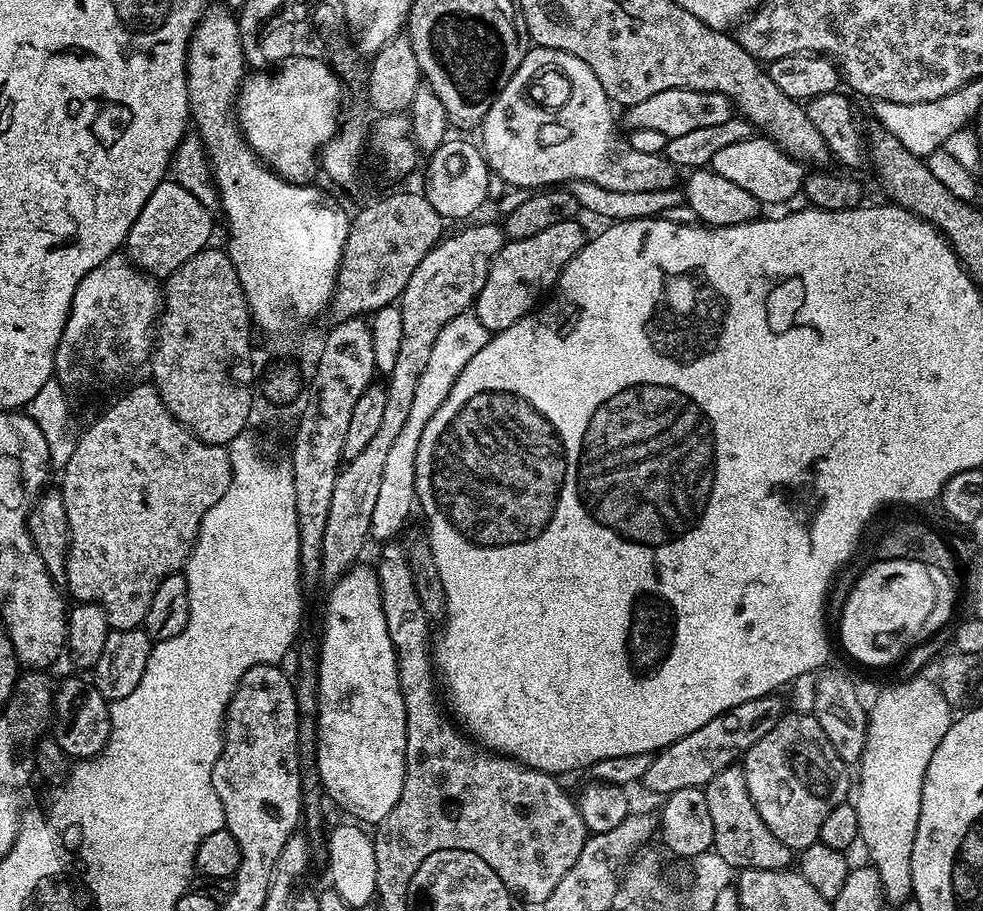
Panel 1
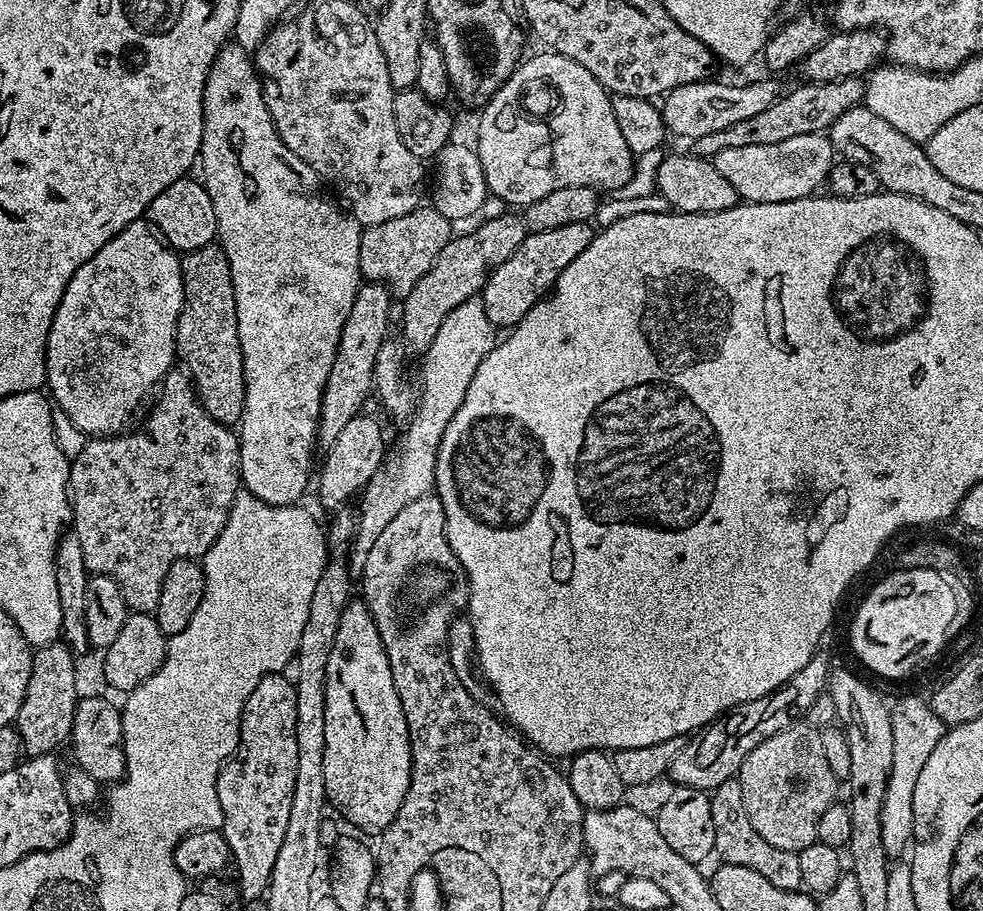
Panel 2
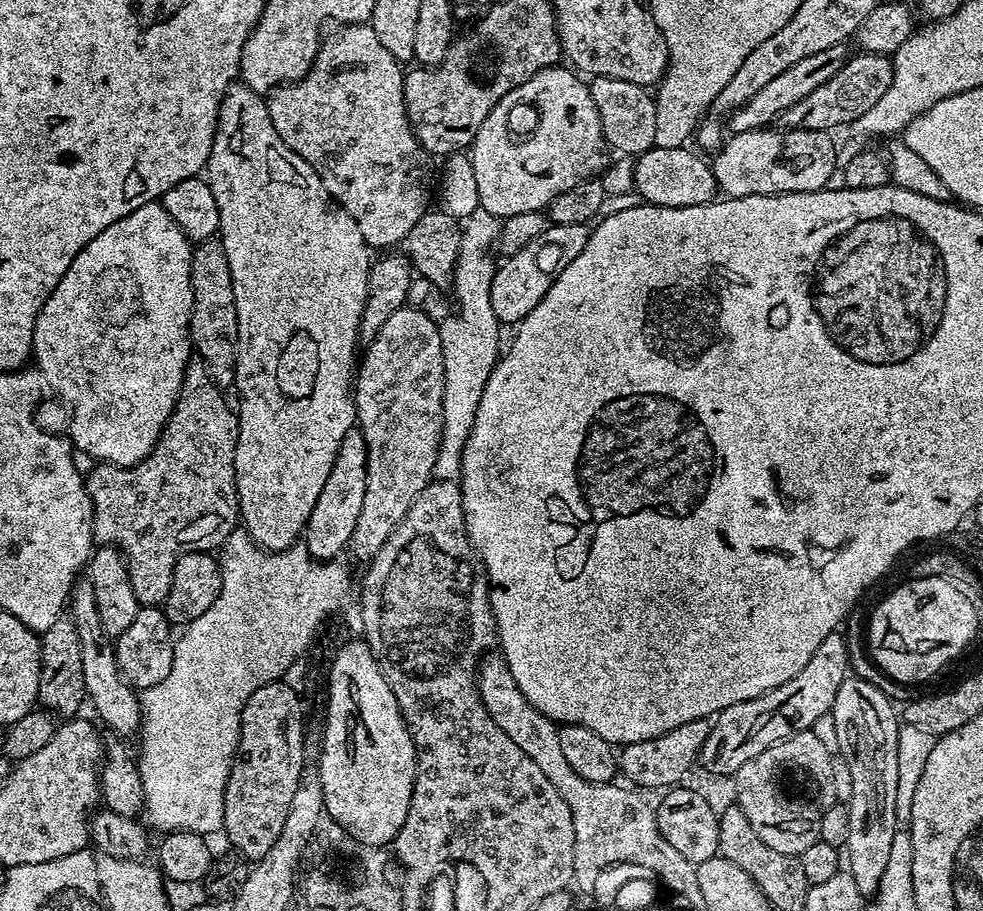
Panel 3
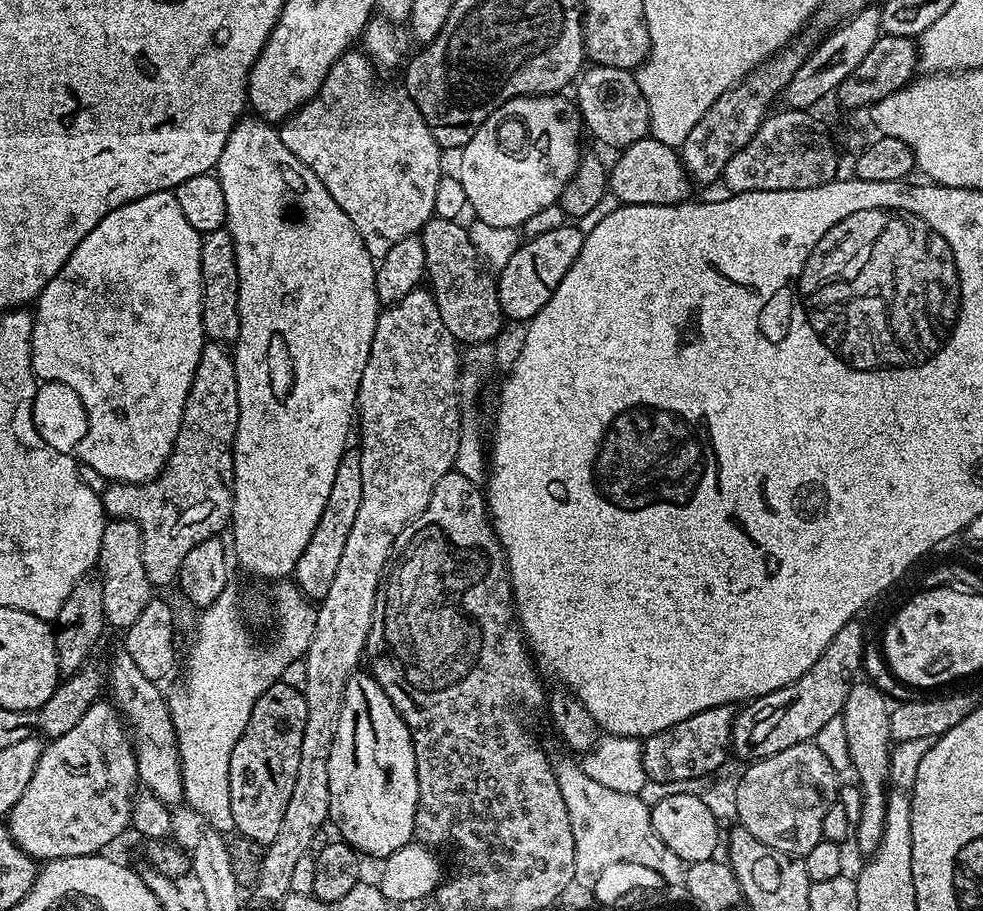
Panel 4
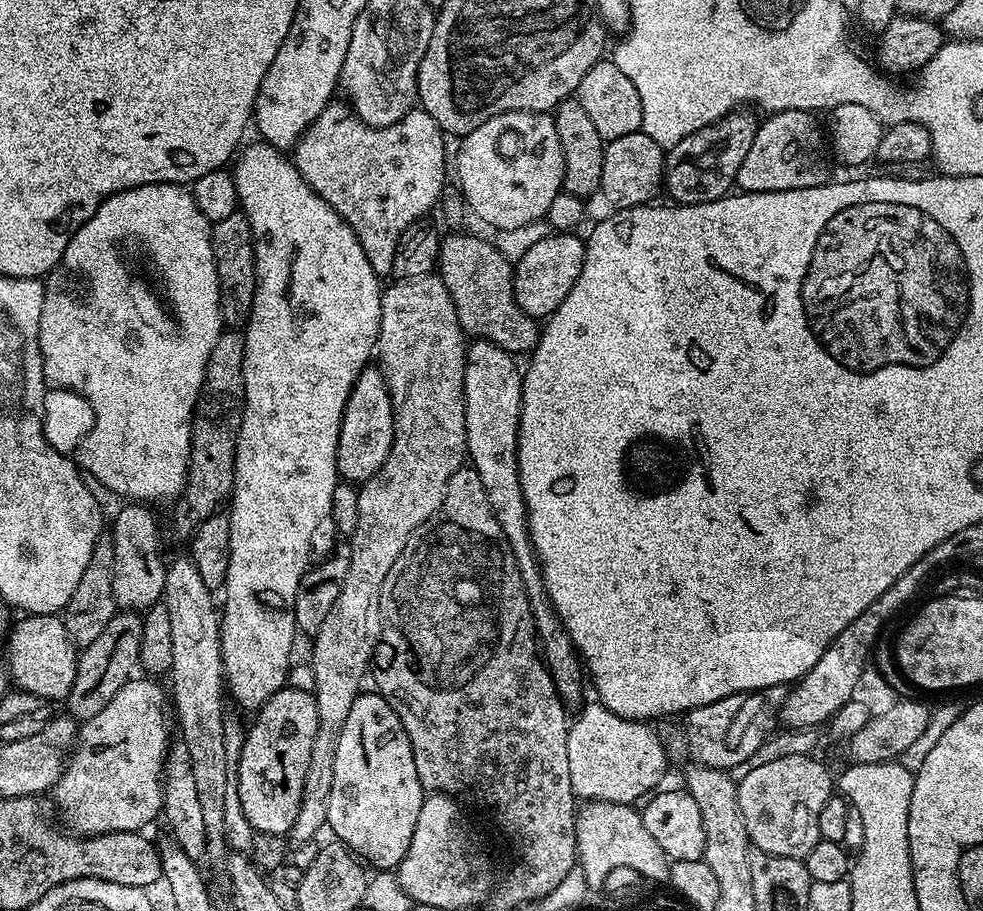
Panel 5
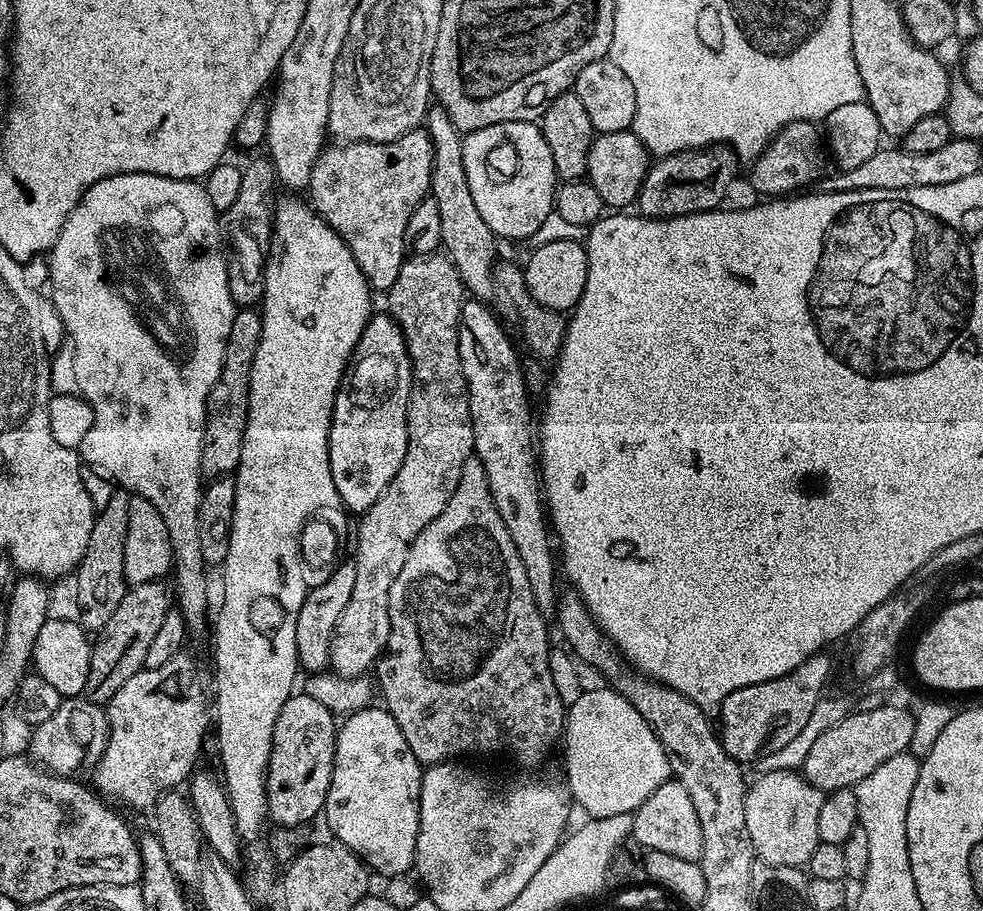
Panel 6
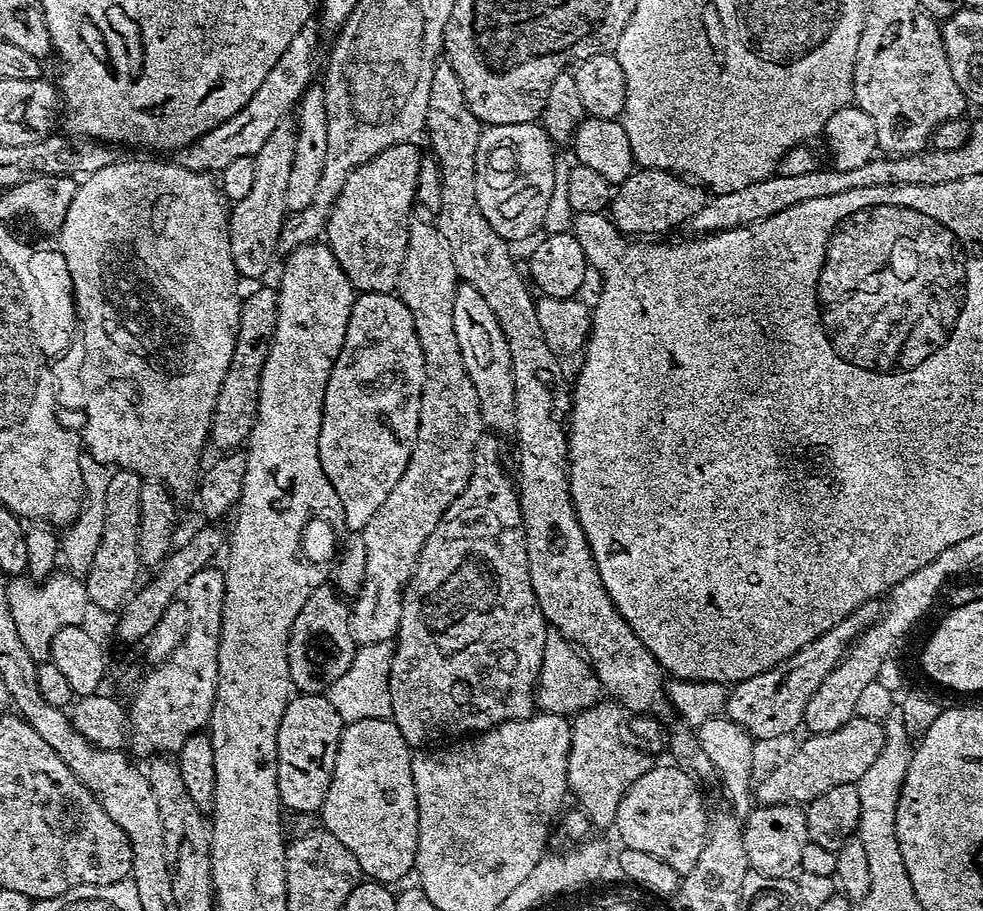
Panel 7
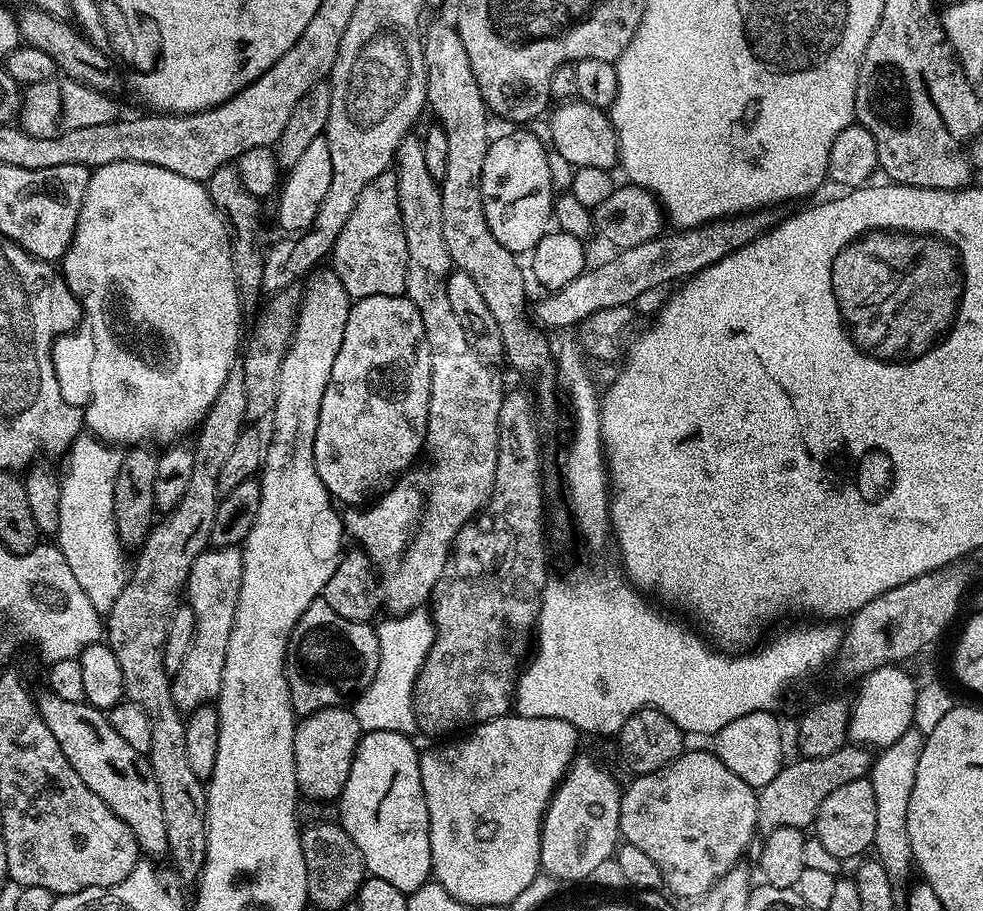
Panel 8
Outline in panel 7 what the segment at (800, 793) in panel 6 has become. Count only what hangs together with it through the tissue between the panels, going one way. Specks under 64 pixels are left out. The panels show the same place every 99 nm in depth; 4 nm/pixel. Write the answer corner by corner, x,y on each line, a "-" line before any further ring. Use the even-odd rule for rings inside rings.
799,804
756,806
742,824
748,863
764,878
788,878
800,868
802,852
810,843
808,813

